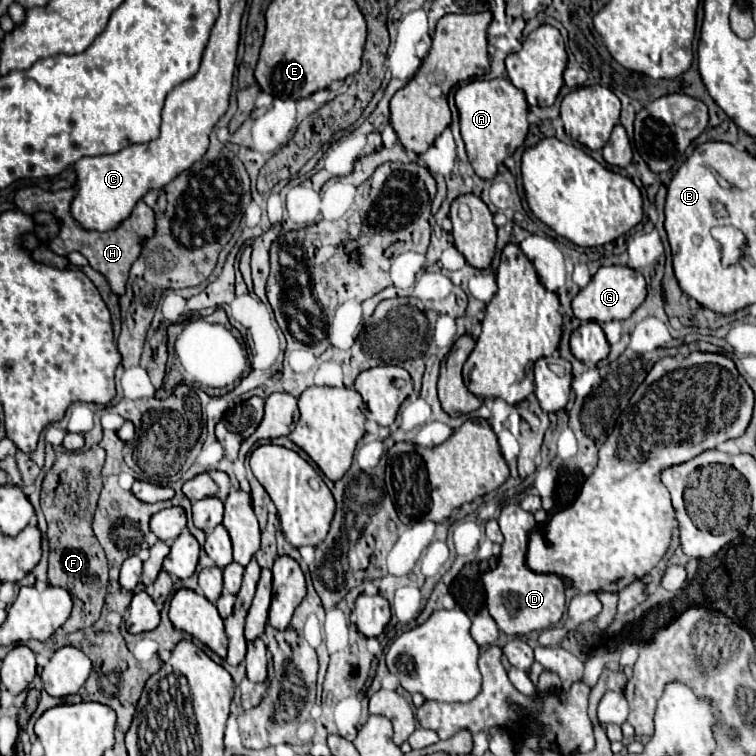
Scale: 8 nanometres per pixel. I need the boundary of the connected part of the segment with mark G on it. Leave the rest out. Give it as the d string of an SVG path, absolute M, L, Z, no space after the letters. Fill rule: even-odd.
M610 265L600 267L592 281L580 289L580 293L572 301L572 311L582 321L596 321L596 323L608 323L608 321L624 321L628 319L646 299L646 281L642 273L624 267L624 265Z

